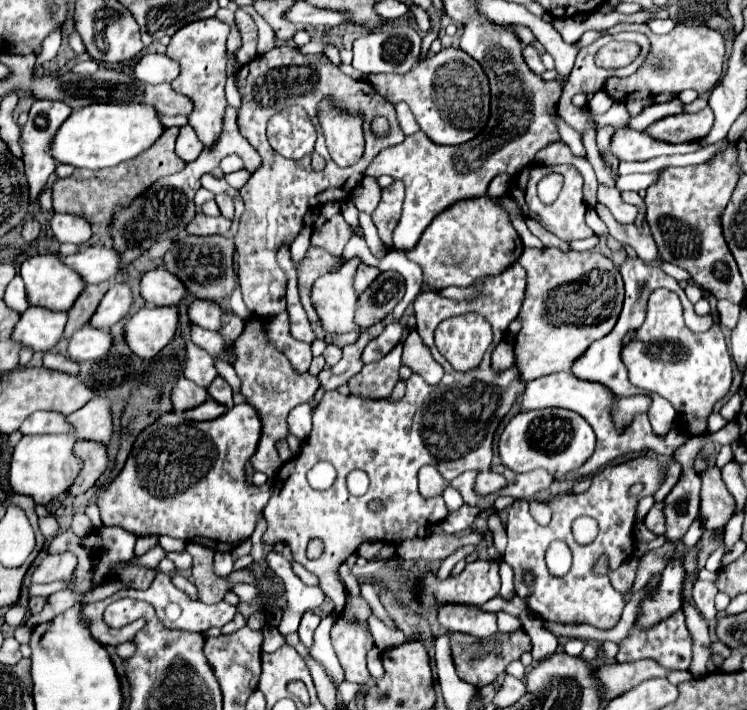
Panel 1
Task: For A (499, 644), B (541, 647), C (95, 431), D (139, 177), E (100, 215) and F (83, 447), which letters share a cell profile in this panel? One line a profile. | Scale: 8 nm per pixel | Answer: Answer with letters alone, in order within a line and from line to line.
A
B
C
D E
F

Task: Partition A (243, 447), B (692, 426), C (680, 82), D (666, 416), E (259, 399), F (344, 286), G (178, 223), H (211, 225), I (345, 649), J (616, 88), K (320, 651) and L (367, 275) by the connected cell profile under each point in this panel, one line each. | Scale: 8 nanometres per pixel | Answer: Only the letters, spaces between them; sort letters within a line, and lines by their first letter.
A
B
C J
D
E
F
G
H
I
K
L

